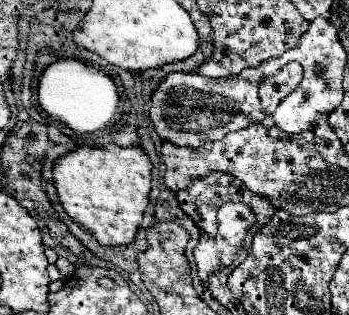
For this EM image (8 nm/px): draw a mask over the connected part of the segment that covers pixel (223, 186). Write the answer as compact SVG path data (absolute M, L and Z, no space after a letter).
M211 172L211 174L203 176L203 178L195 178L187 188L179 190L177 194L179 194L179 206L181 206L181 210L201 230L205 230L207 234L213 234L213 220L215 220L217 208L223 202L227 202L227 200L239 200L239 202L247 202L249 206L255 206L255 212L257 212L257 224L255 224L255 228L257 230L261 230L271 220L271 216L277 212L277 208L271 204L271 200L267 196L251 192L239 178L233 178L233 174L223 174L223 172Z

